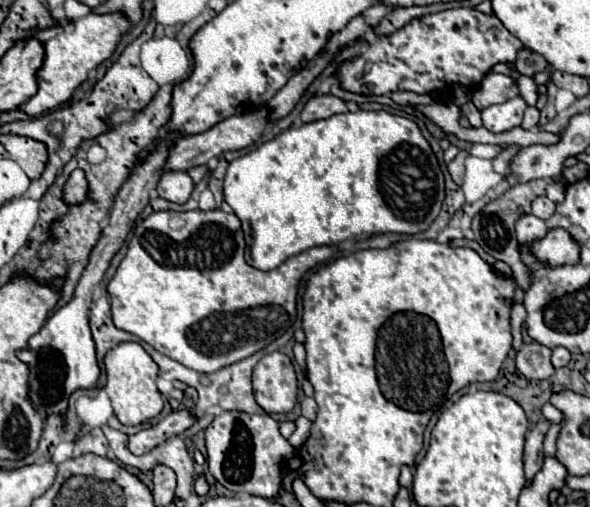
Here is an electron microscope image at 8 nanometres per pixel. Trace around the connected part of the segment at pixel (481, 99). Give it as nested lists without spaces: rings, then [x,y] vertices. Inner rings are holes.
[[[488,74],[480,86],[474,90],[472,94],[472,102],[478,110],[484,110],[492,104],[502,104],[510,98],[516,98],[520,92],[518,92],[518,86],[516,86],[516,80],[506,76],[506,74]]]

